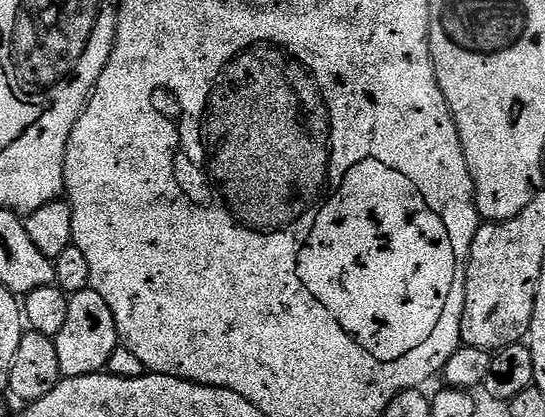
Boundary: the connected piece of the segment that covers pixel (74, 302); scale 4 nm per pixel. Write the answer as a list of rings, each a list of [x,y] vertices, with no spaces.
[[[81,289],[78,293],[69,294],[69,299],[68,320],[64,322],[64,328],[52,338],[56,347],[56,359],[60,359],[62,377],[83,377],[101,373],[107,368],[112,353],[120,346],[116,319],[112,319],[108,303],[100,299],[95,289]]]

